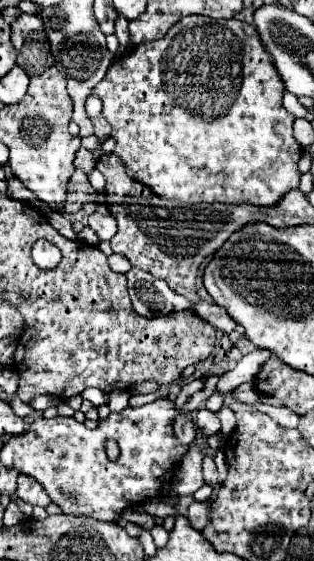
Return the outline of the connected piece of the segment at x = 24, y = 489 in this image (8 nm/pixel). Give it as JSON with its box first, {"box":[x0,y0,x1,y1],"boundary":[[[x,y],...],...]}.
{"box":[16,475,52,507],"boundary":[[[18,475],[18,491],[16,491],[16,495],[22,501],[26,501],[30,505],[38,505],[38,507],[46,507],[46,505],[52,503],[52,499],[46,495],[44,487],[38,481],[34,481],[34,479],[26,477],[26,475]]]}

